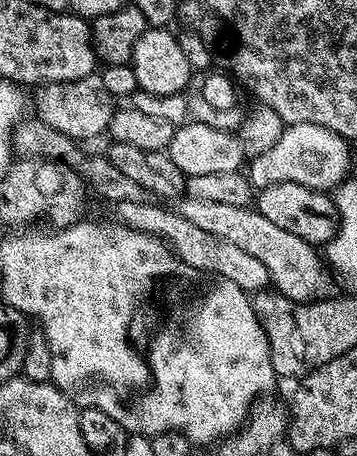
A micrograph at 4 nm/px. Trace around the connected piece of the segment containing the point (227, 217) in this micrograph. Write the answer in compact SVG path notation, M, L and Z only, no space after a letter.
M183 197L176 212L198 228L205 229L209 234L220 239L230 240L230 244L260 260L265 264L273 287L288 299L296 302L313 301L319 297L328 286L328 274L323 259L320 258L311 243L292 232L283 231L278 224L271 223L253 207L225 203L215 203L214 200L200 200L198 197Z

